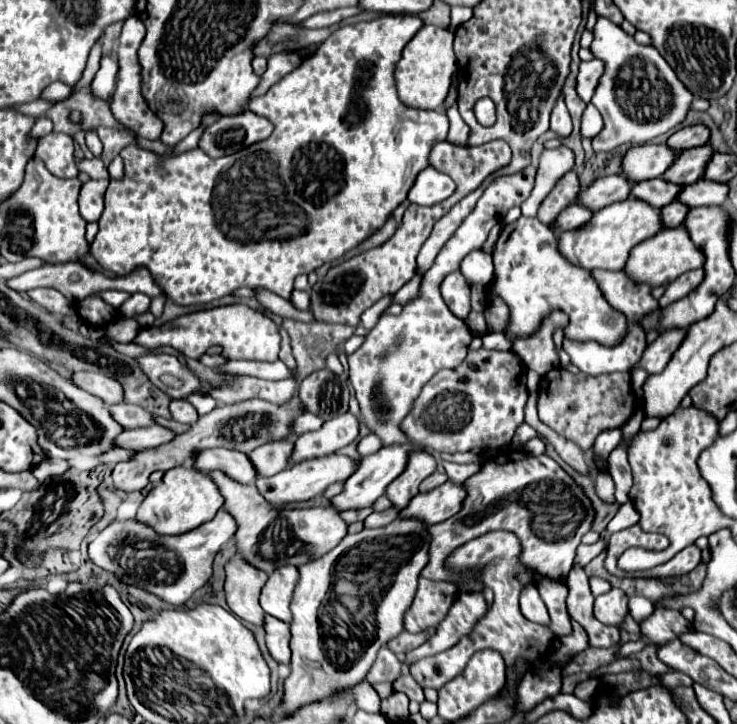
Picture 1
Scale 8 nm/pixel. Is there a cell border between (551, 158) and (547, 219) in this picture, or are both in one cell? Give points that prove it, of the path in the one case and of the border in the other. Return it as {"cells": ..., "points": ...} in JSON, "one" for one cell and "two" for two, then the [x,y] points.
{"cells":"two","points":[[537,217],[539,206],[554,188],[558,179],[563,177],[568,171],[576,169]]}

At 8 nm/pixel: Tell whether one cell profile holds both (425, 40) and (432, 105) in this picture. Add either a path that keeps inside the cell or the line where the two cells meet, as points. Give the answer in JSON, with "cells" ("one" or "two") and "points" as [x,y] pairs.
{"cells":"one","points":[[425,85]]}

